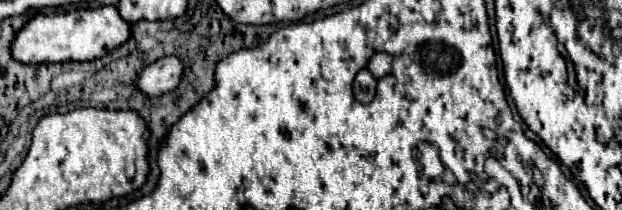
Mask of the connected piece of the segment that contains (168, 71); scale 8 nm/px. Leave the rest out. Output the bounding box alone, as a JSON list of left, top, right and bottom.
[136,56,182,96]

